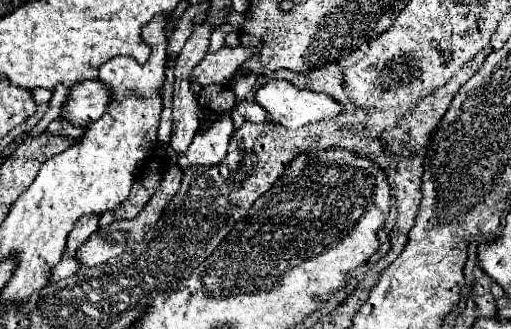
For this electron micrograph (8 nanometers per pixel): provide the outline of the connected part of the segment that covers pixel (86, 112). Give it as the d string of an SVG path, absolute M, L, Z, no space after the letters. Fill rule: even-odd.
M82 81L70 87L70 99L62 109L62 117L74 125L90 125L102 117L110 103L110 87L98 81Z

